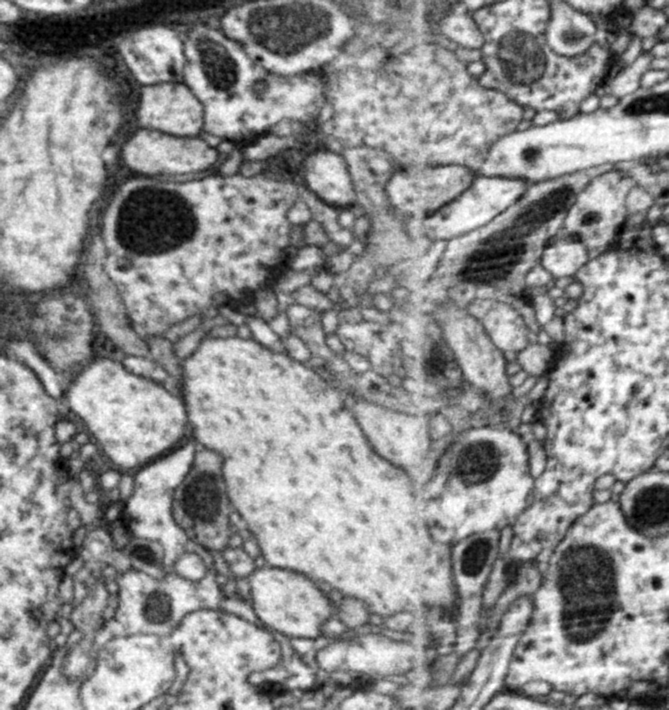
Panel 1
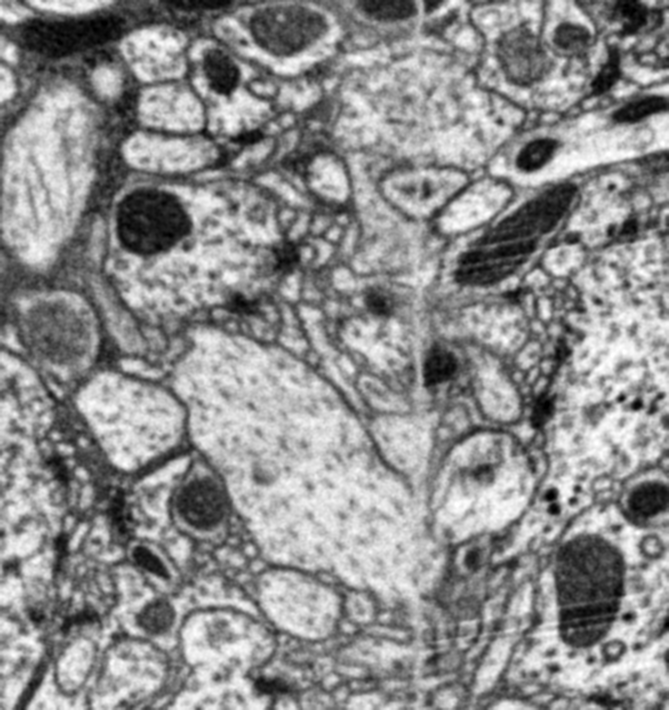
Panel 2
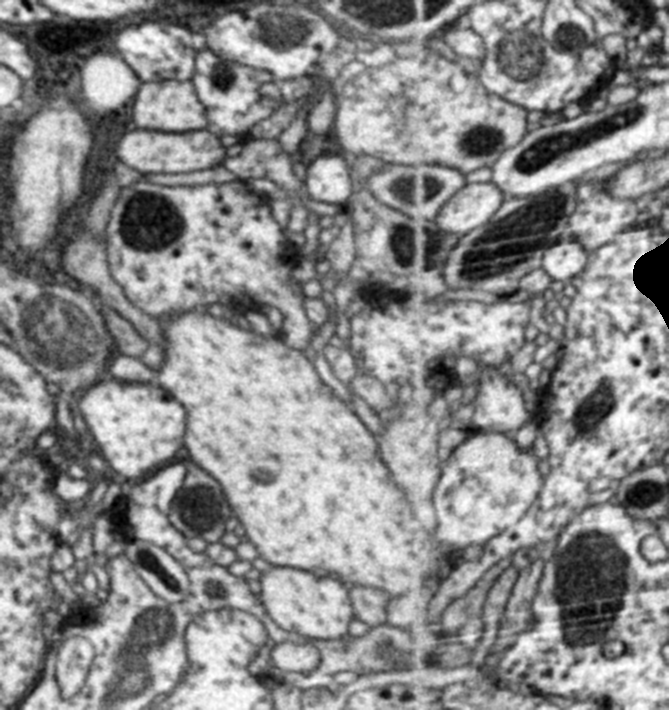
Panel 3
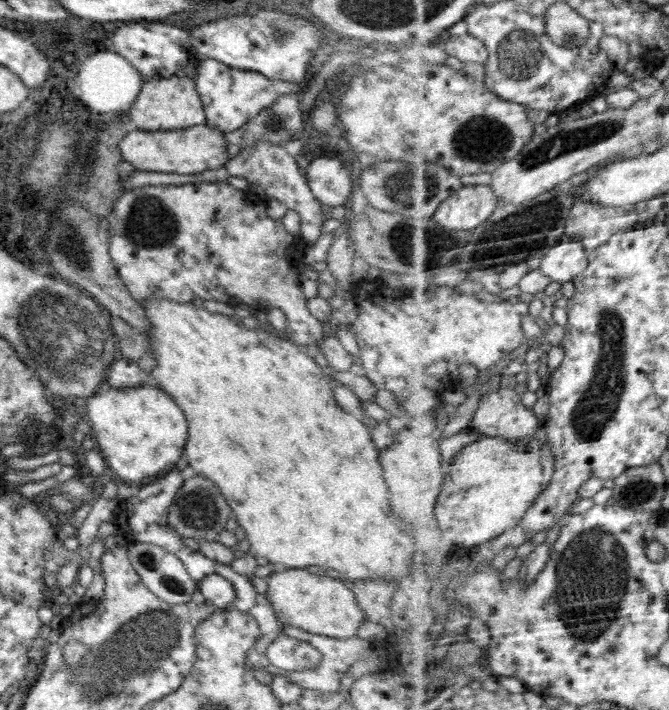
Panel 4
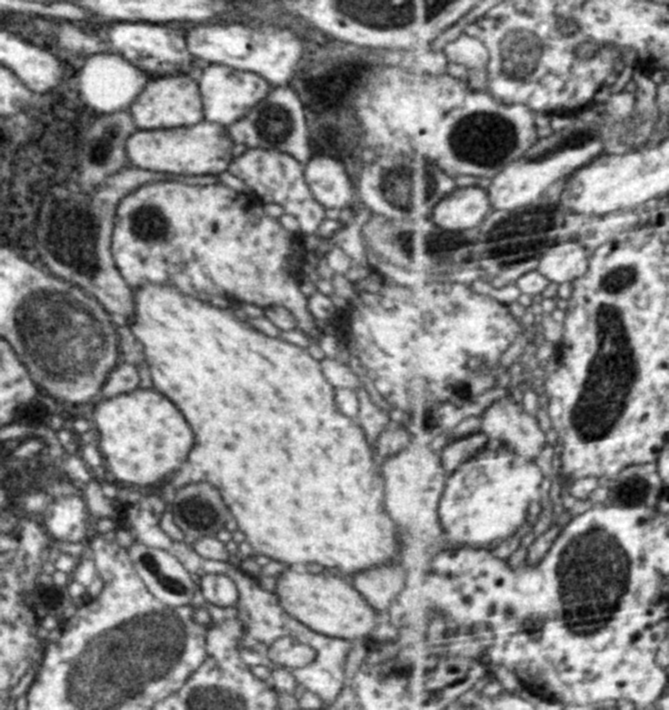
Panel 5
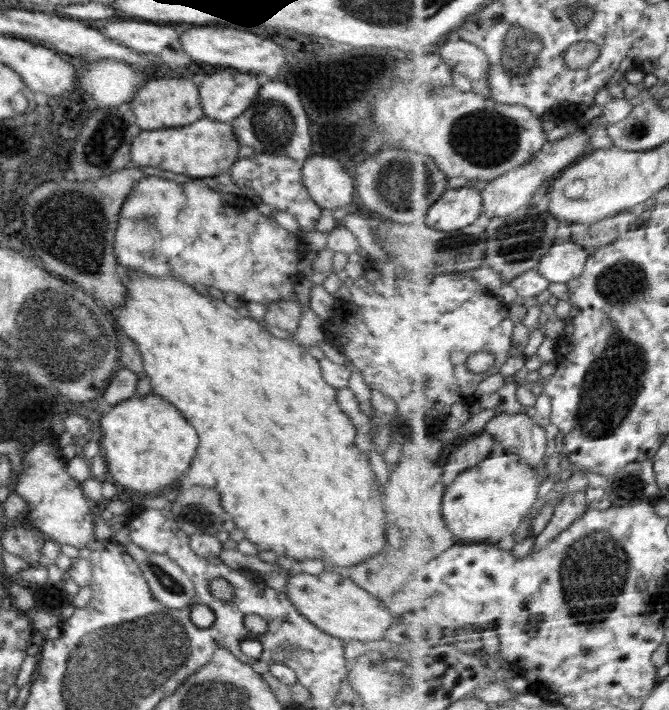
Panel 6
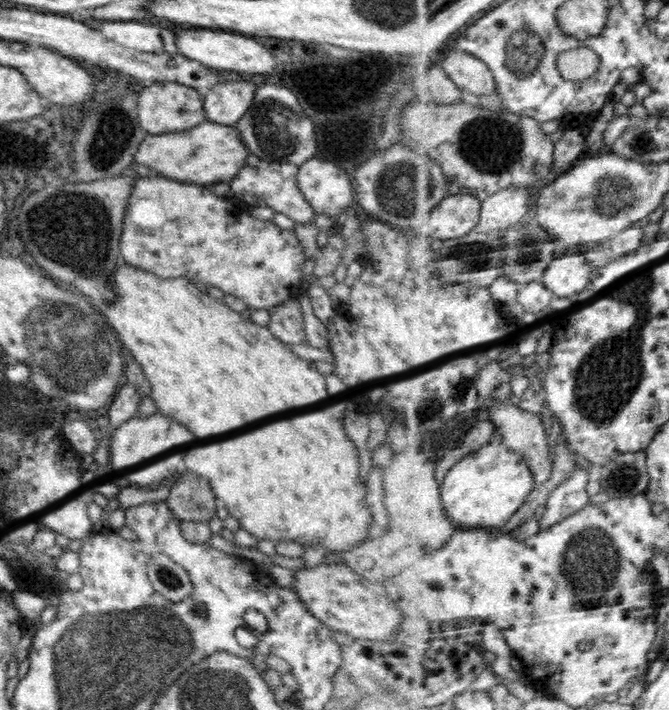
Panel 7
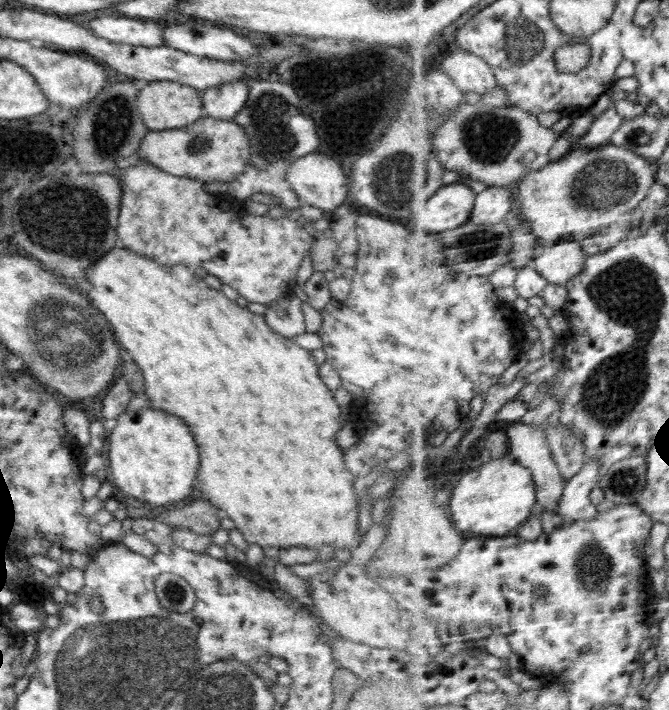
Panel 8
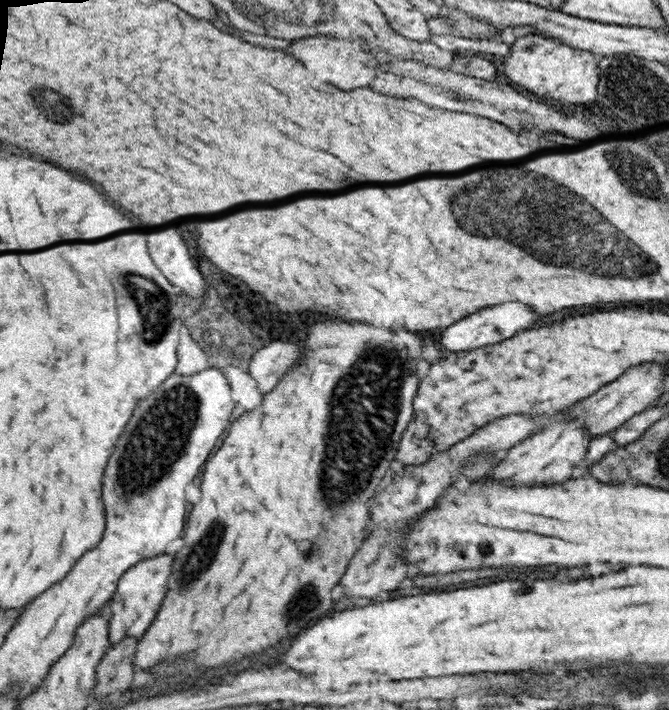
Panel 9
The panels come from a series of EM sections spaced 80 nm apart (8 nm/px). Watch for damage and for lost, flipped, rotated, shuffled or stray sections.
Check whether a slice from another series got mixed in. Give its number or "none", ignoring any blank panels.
9

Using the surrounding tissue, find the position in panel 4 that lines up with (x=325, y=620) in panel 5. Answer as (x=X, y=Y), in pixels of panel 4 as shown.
(x=325, y=620)

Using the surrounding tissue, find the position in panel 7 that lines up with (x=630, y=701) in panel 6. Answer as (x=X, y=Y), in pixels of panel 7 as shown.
(x=628, y=697)

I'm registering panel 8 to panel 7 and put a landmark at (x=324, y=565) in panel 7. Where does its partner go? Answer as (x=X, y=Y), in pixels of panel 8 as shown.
(x=328, y=574)

